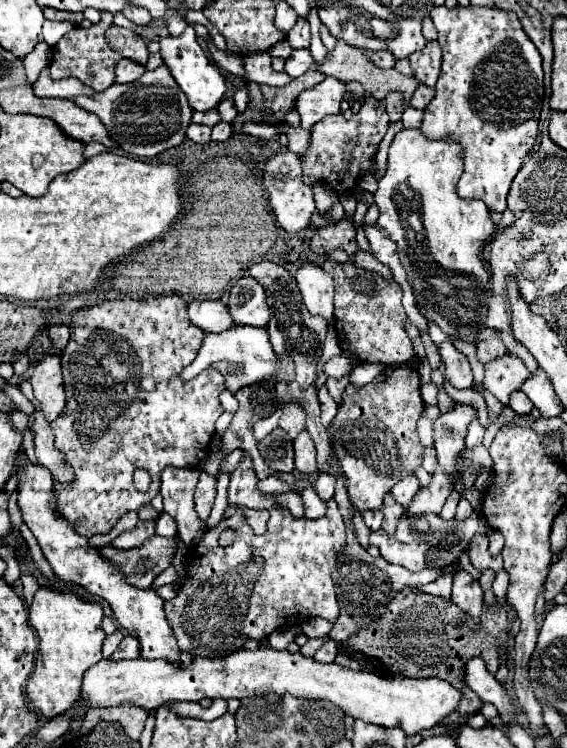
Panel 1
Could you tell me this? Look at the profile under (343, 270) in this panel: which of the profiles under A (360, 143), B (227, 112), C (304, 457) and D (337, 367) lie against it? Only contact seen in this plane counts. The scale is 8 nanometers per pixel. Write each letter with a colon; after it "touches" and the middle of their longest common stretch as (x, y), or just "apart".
A: apart
B: apart
C: apart
D: touches (349, 356)

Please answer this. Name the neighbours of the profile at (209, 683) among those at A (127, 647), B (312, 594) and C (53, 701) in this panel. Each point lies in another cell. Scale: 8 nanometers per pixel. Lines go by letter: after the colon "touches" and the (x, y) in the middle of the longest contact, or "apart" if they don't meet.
A: touches (125, 658)
B: touches (218, 656)
C: touches (82, 678)

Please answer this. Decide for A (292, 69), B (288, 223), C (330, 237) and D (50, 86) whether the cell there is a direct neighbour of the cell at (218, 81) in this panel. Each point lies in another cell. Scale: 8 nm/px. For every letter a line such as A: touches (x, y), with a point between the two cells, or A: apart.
A: apart
B: apart
C: apart
D: touches (178, 85)

